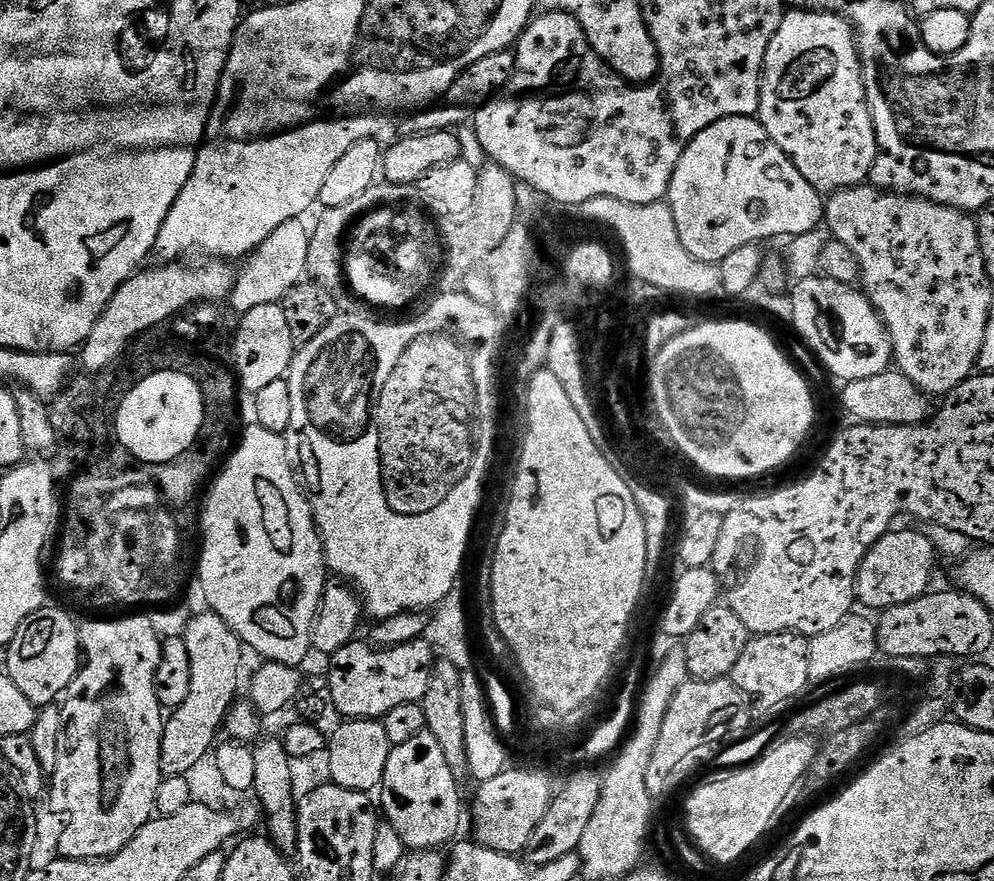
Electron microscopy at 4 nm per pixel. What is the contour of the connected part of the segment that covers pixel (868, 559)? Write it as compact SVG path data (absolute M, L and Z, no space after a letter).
M889 530L886 535L864 555L856 575L856 599L868 608L883 610L902 606L925 595L933 587L932 571L936 568L938 553L936 547L926 538L923 531L896 532Z

